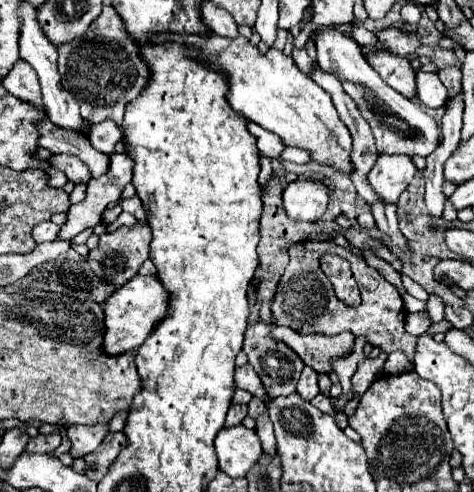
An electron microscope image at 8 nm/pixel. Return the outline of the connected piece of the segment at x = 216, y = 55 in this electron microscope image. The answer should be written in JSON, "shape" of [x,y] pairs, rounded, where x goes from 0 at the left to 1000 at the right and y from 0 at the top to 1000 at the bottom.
{"shape":[[[354,65],[312,73],[312,89],[321,93],[346,85],[388,89],[392,98],[409,102],[409,122],[456,146],[473,146],[481,154],[477,203],[502,232],[515,232],[519,244],[540,248],[557,264],[591,276],[603,297],[650,305],[658,325],[705,337],[726,358],[743,354],[743,276],[734,260],[713,240],[696,195],[624,134],[616,114],[599,114],[582,98],[570,98],[561,110],[553,110],[544,93],[532,93],[515,73],[481,77],[451,65],[435,65],[426,73]]]}

